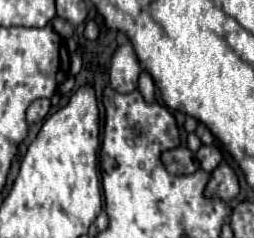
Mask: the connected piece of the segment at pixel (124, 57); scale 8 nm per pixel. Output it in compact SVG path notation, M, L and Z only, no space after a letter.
M130 43L118 47L110 63L110 83L118 93L132 93L138 87L140 65Z

